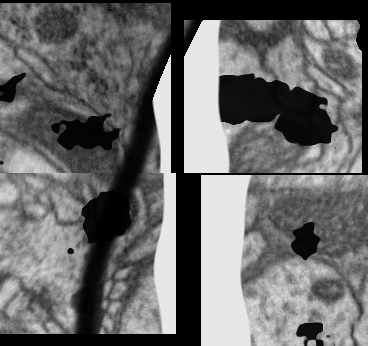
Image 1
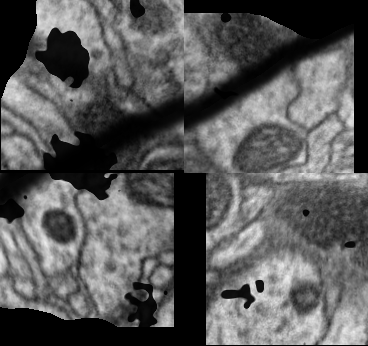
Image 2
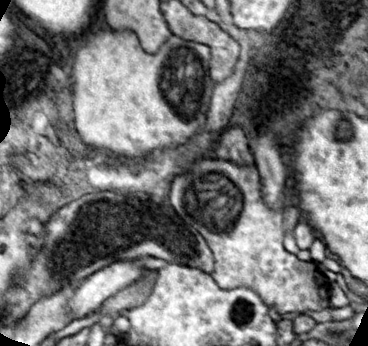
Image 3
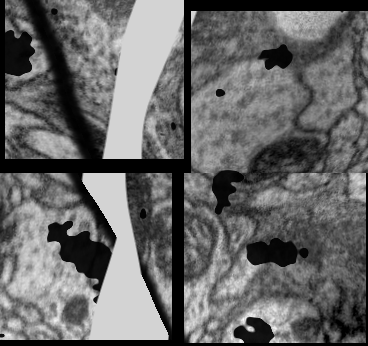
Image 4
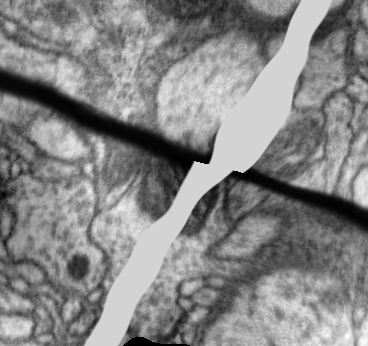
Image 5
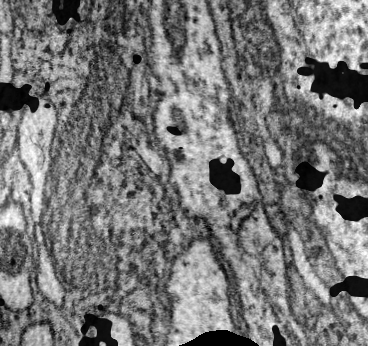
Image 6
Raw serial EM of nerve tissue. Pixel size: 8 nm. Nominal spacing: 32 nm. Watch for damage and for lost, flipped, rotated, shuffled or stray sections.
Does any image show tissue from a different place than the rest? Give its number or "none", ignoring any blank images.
6

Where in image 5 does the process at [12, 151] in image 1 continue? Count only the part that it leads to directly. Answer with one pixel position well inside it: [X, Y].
[54, 140]

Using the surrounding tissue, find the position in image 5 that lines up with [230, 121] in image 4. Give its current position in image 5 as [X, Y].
[197, 95]

